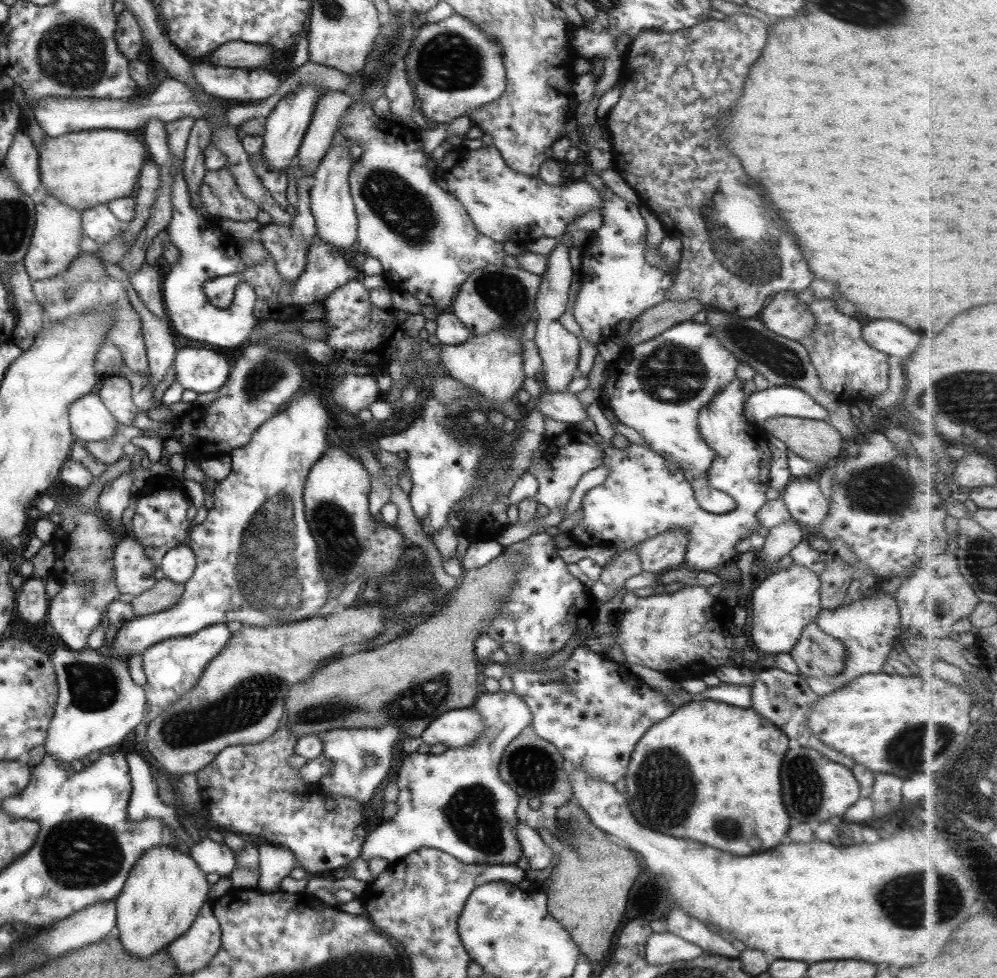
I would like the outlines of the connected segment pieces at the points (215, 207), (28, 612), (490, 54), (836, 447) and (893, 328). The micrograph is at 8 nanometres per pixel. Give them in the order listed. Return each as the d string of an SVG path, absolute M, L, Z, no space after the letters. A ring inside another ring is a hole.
M227 167L217 171L206 171L199 184L199 201L207 213L208 221L217 219L247 222L261 219L260 210L253 201L241 196L235 179Z
M31 576L24 580L15 598L17 612L25 622L38 624L47 616L48 601L45 596L45 579Z
M455 13L441 22L421 27L404 56L403 64L403 72L418 100L418 110L423 117L438 124L449 122L459 116L469 117L471 110L497 100L506 85L506 73L499 52L499 43L496 43L493 36L486 36L469 20L465 20L463 16Z
M773 417L763 423L763 429L783 442L786 450L824 466L840 457L846 445L839 432L823 420Z
M871 320L861 328L861 339L887 356L907 358L919 344L919 336L893 320Z

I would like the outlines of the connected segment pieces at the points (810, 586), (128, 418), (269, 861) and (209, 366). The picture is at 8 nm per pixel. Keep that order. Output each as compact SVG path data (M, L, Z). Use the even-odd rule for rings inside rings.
M791 564L785 569L776 569L775 572L769 574L763 581L754 584L751 589L751 599L749 602L749 626L746 633L751 641L753 649L758 648L765 654L781 654L781 652L789 652L793 648L796 640L801 634L801 630L810 623L815 623L820 606L819 581L815 574L811 573L807 567Z
M121 376L103 377L95 393L118 424L131 427L138 408L134 405L129 381Z
M259 842L258 848L258 881L259 892L277 892L282 878L288 876L290 870L297 866L291 852L285 848Z
M181 348L173 358L174 381L183 390L197 394L213 392L223 386L229 374L230 363L205 348Z

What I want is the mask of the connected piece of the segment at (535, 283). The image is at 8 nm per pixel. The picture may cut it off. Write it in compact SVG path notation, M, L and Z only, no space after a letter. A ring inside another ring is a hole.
M493 263L475 270L461 283L459 293L451 303L450 311L472 335L487 335L499 329L520 331L529 319L536 317L534 308L541 278L517 267Z

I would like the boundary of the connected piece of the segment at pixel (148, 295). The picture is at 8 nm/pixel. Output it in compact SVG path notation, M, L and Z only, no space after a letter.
M143 261L129 281L147 311L159 318L166 316L161 296L162 278L151 265Z

